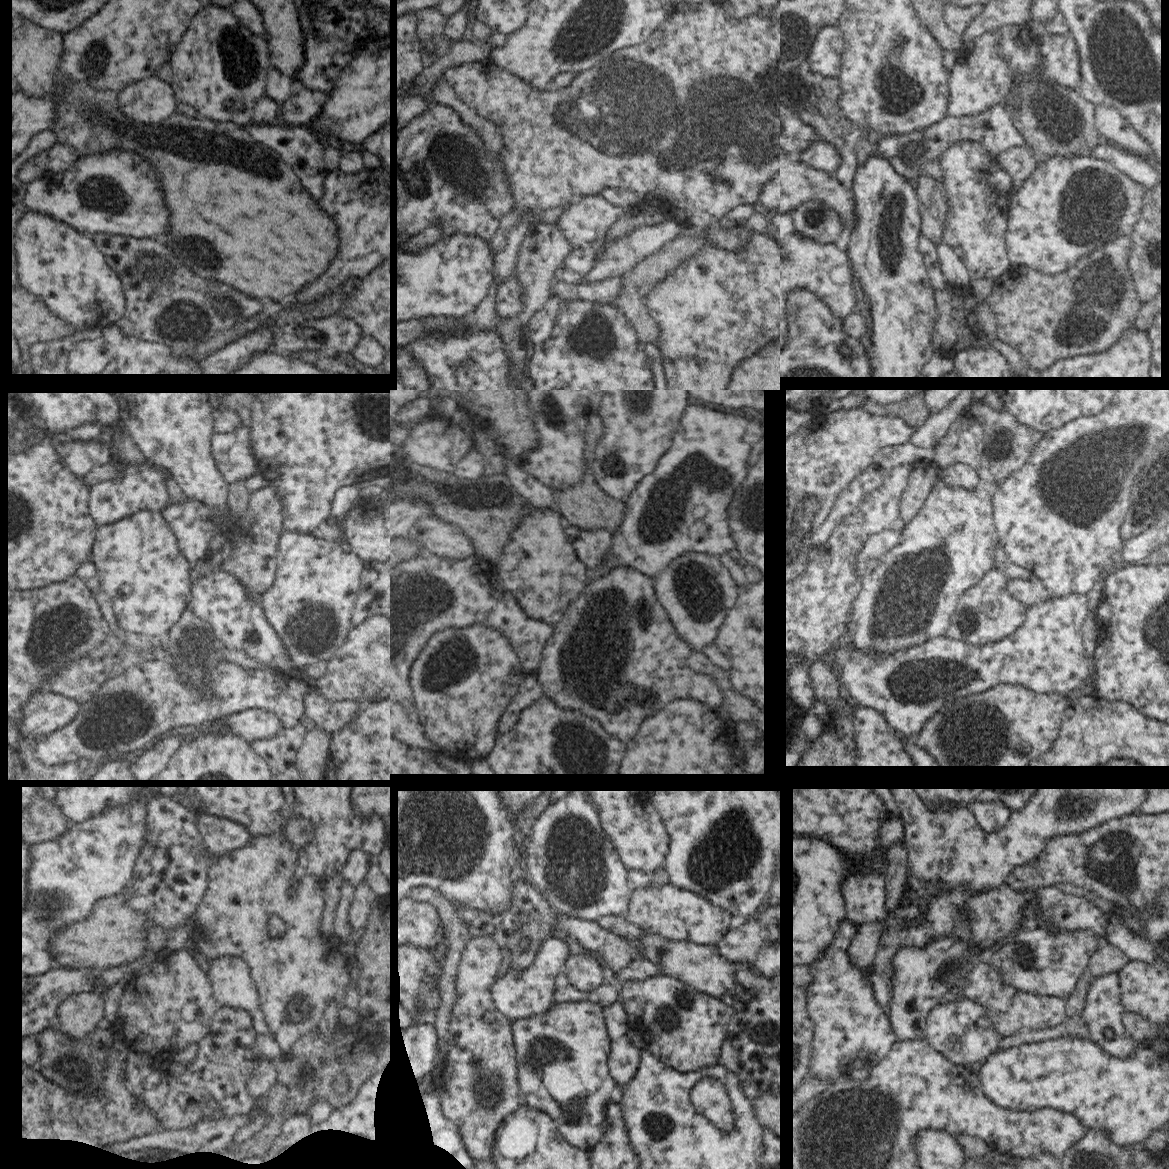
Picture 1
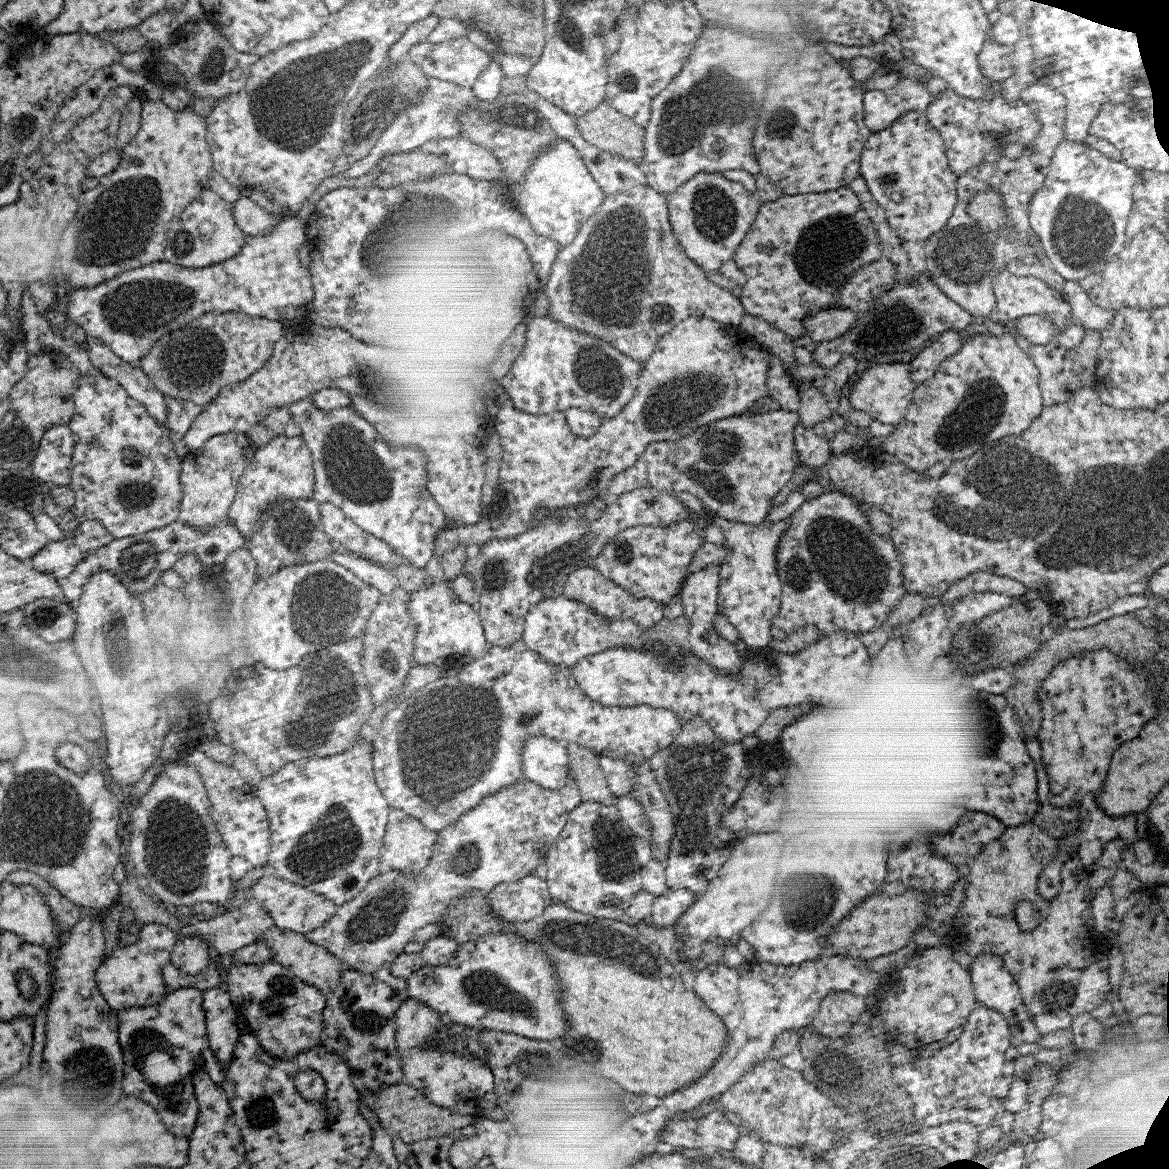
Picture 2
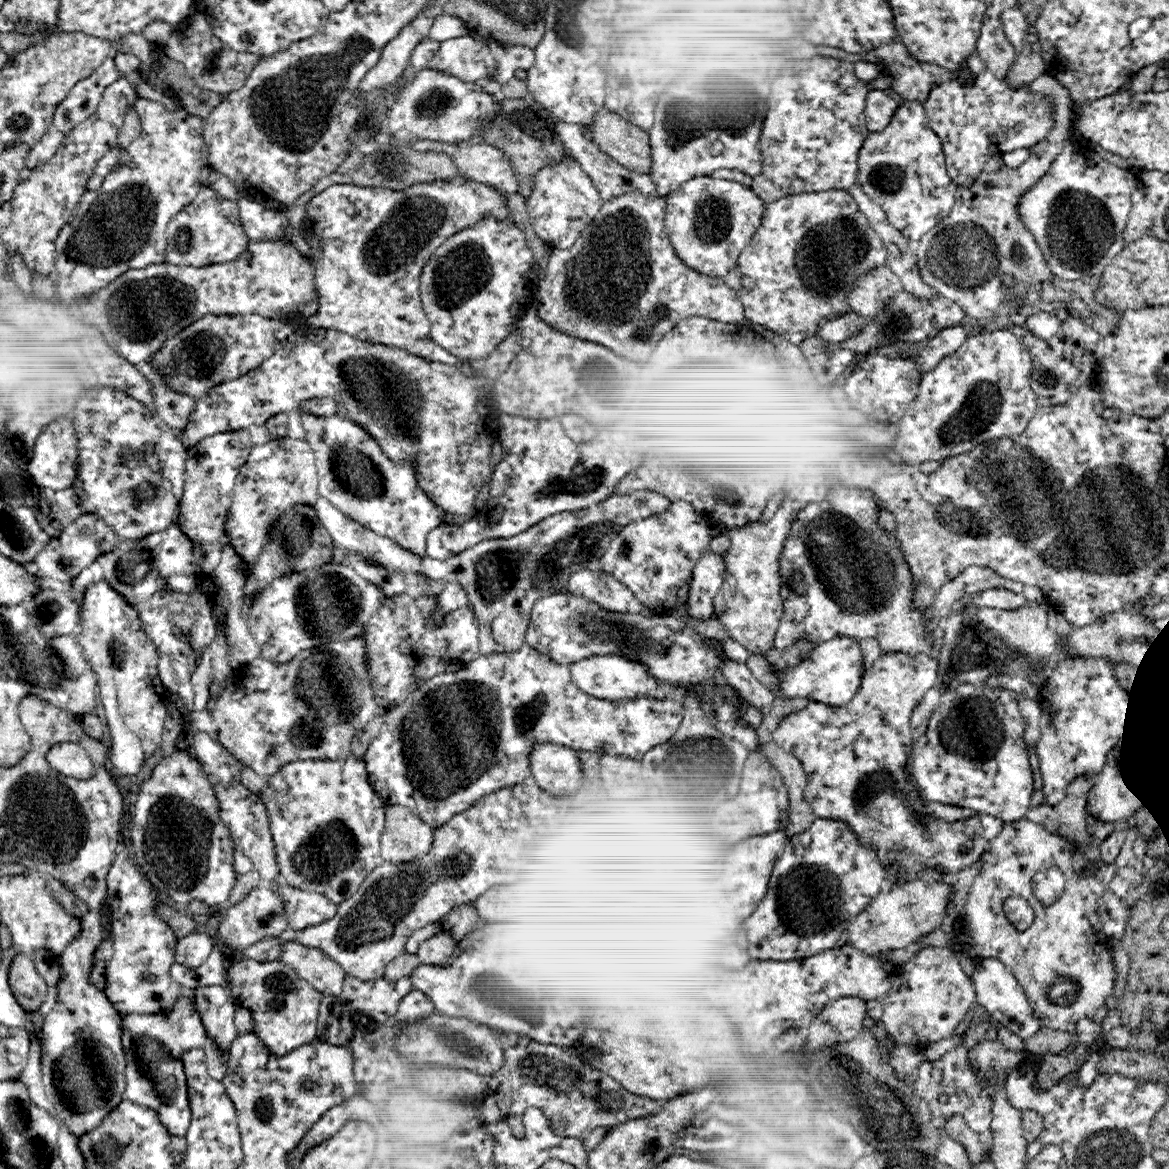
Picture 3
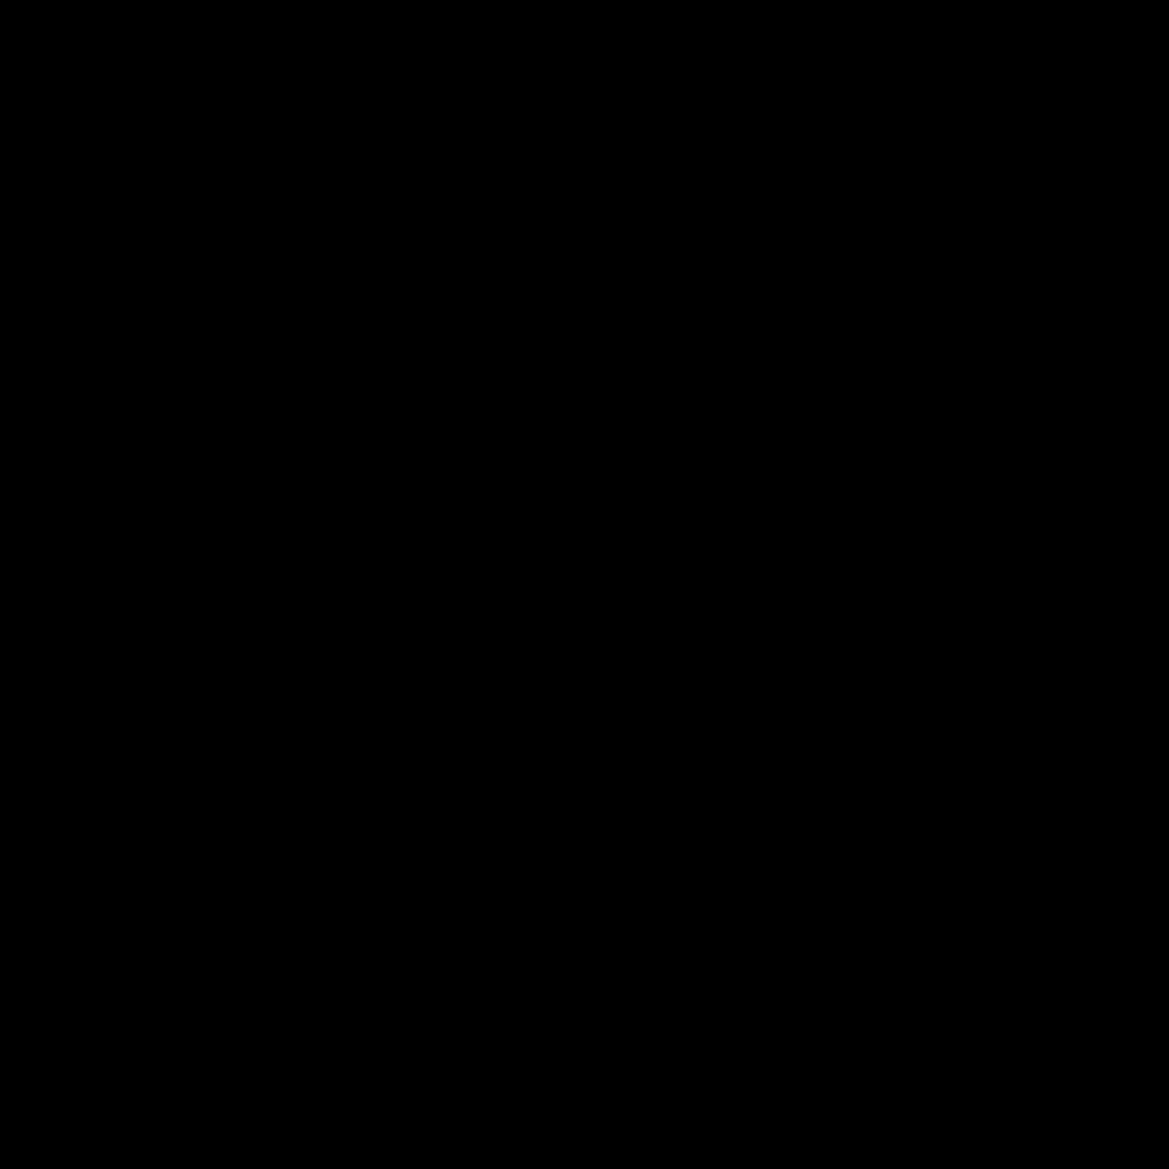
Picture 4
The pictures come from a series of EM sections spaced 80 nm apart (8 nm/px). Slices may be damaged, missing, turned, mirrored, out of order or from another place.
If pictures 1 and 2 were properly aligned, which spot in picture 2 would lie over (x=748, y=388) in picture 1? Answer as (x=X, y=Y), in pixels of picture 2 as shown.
(x=1131, y=778)

